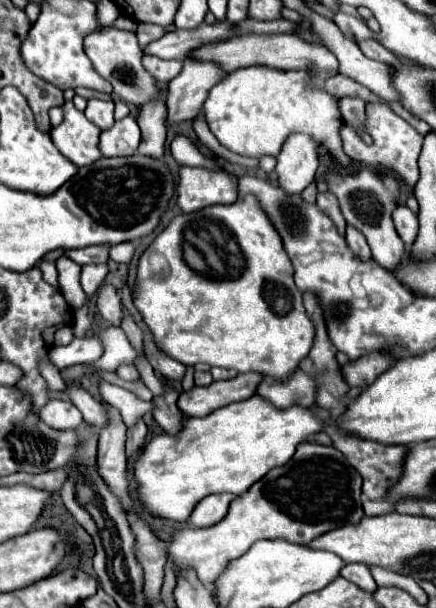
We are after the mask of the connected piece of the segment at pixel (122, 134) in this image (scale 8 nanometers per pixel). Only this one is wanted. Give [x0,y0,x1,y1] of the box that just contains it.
[98,116,140,158]

